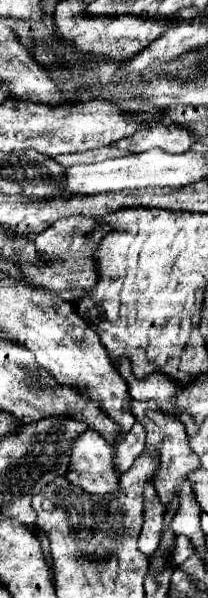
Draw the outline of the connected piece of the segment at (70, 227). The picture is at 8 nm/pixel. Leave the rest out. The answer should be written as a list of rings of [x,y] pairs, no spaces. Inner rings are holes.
[[[68,217],[68,219],[60,219],[56,221],[52,227],[48,227],[44,233],[32,235],[28,237],[28,241],[32,241],[36,245],[36,249],[40,249],[40,253],[44,253],[44,257],[48,257],[48,265],[18,265],[20,273],[24,275],[24,279],[28,279],[32,285],[38,287],[46,287],[52,291],[72,291],[76,289],[84,289],[88,291],[94,283],[96,283],[96,267],[94,267],[94,259],[92,253],[100,241],[100,237],[108,231],[106,225],[88,219],[88,217]],[[94,231],[92,239],[84,239],[84,233]]]

